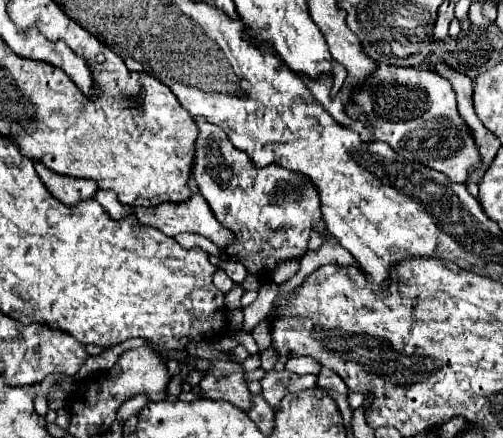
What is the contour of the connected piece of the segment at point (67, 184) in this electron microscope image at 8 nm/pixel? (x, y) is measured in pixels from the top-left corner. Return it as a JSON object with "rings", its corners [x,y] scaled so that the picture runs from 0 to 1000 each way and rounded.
{"rings":[[[68,370],[72,395],[80,400],[83,418],[91,422],[91,432],[123,463],[131,468],[151,468],[155,459],[179,454],[191,445],[195,422],[191,413],[179,409],[151,409],[151,404],[131,404],[131,400],[115,400],[99,386],[91,386],[80,370]]]}

